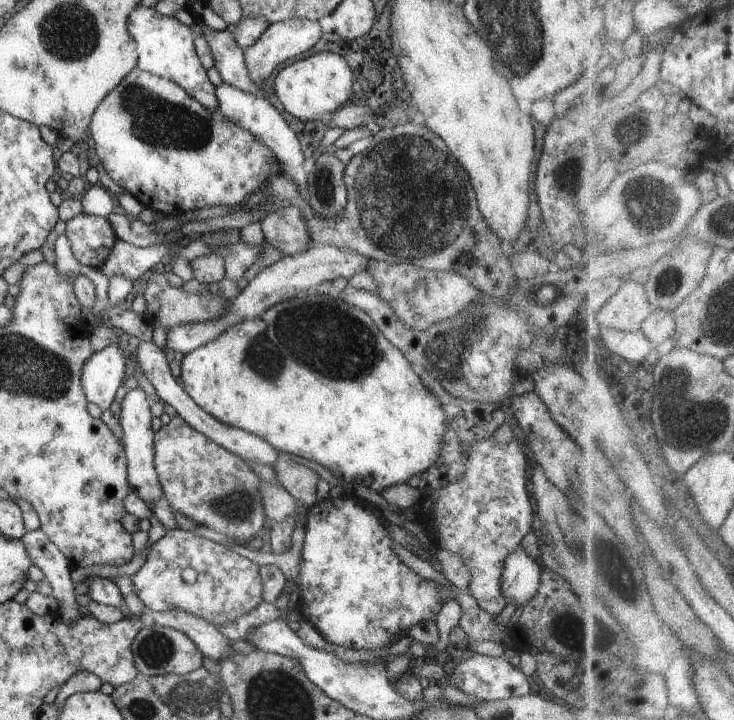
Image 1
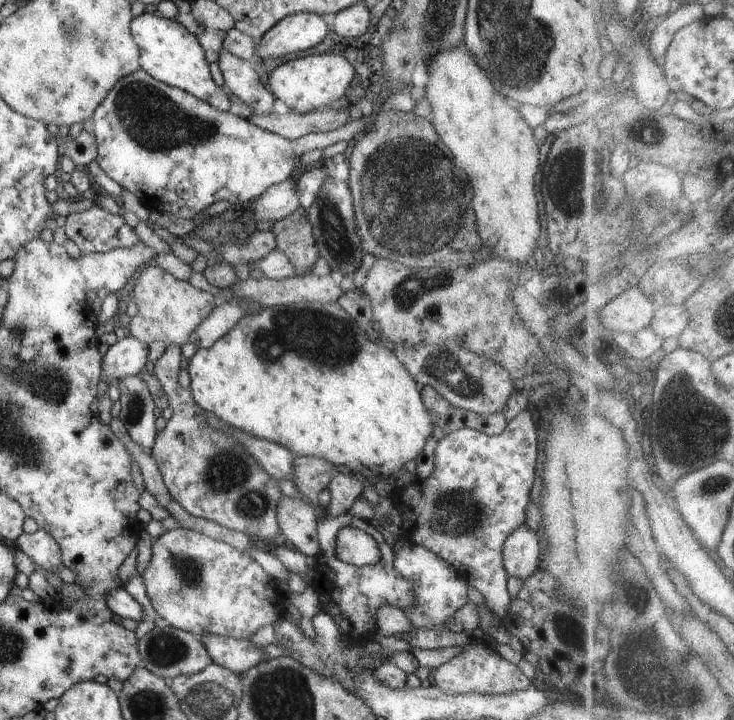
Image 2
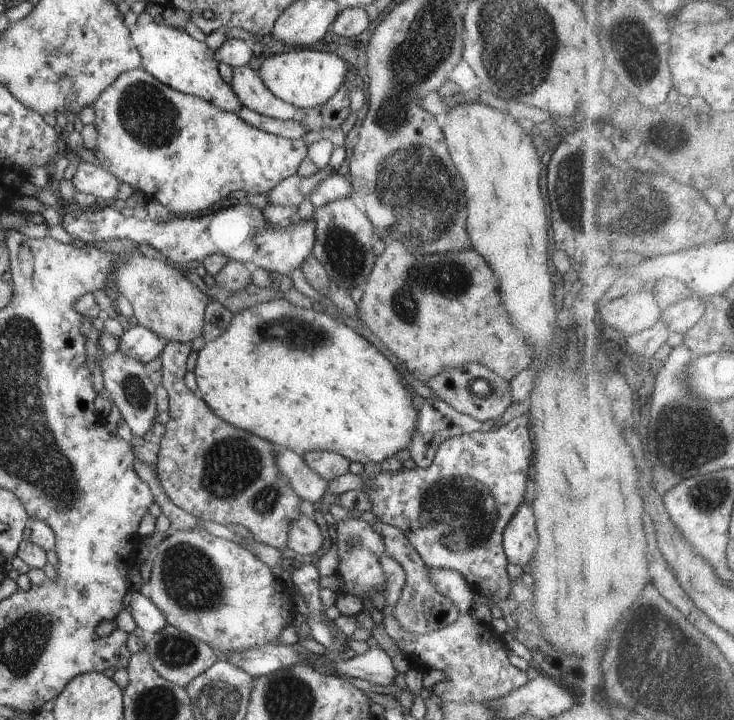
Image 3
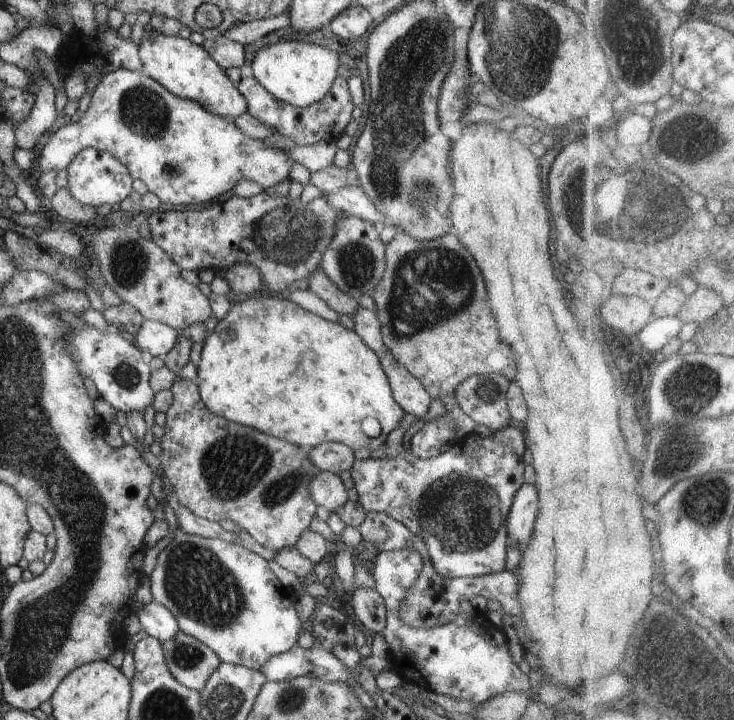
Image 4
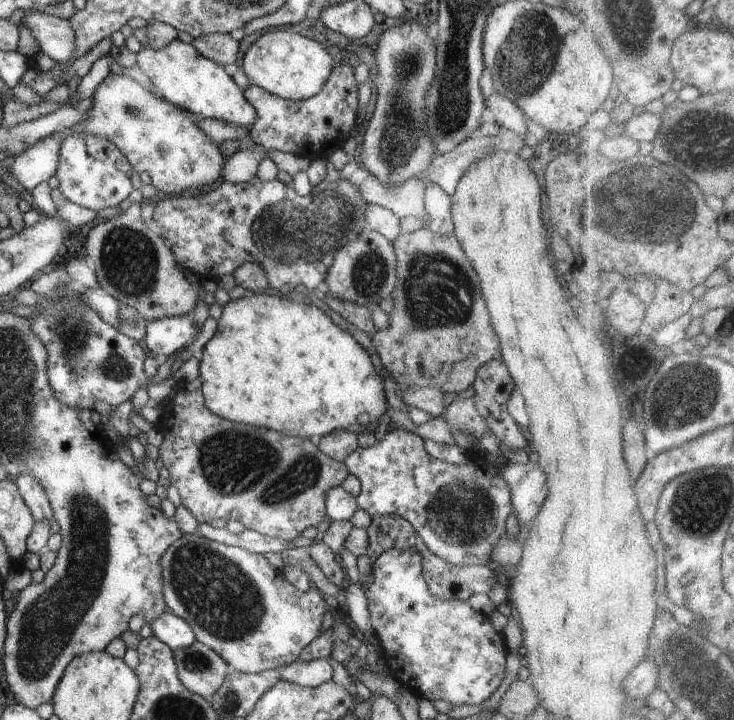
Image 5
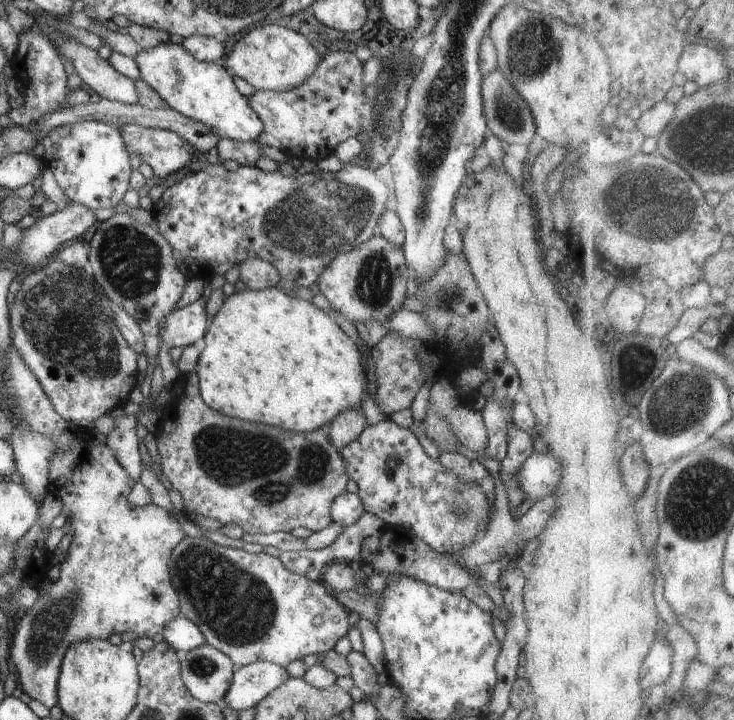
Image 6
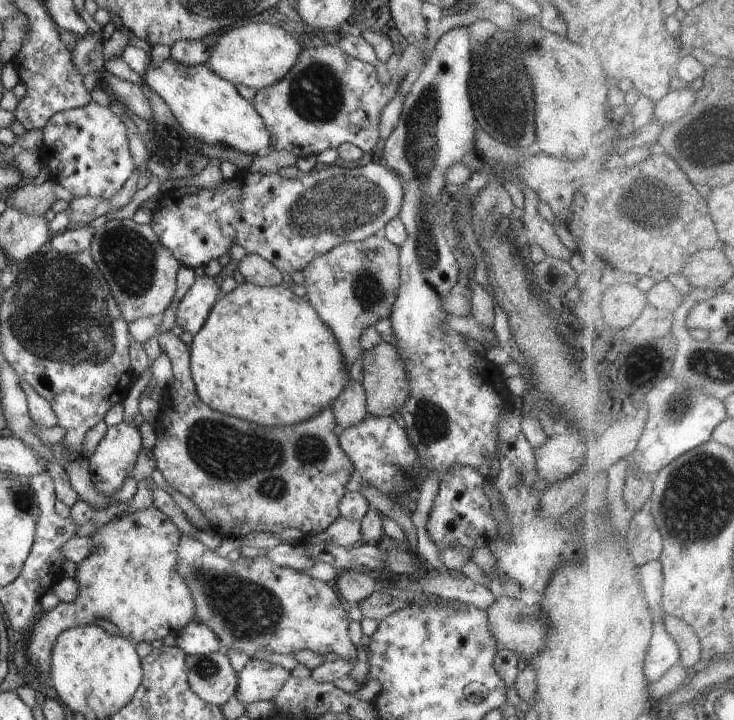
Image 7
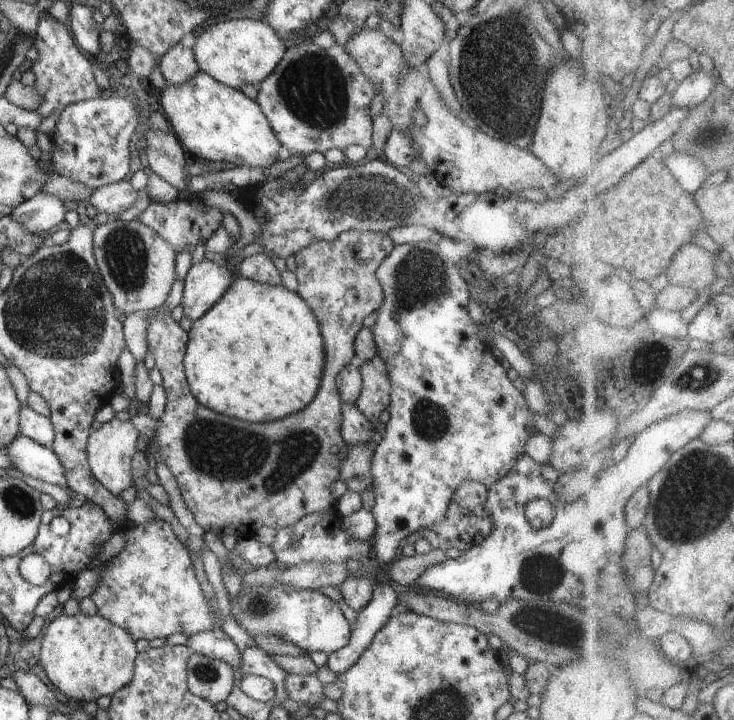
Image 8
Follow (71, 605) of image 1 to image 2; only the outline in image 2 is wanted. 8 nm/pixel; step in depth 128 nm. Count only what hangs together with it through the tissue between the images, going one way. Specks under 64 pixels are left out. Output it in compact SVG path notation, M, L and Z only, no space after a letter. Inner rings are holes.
M39 528L34 534L23 532L15 545L28 555L42 572L58 574L58 569L64 566L58 543L43 528Z

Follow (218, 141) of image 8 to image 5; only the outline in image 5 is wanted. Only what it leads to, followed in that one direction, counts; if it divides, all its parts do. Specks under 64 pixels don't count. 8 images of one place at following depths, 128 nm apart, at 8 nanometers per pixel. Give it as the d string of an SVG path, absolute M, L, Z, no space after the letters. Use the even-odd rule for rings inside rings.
M174 39L160 49L143 47L136 53L140 70L154 85L154 93L176 104L181 110L188 110L196 117L222 120L242 128L252 128L256 122L255 108L246 100L243 90L217 62L200 56L191 44Z

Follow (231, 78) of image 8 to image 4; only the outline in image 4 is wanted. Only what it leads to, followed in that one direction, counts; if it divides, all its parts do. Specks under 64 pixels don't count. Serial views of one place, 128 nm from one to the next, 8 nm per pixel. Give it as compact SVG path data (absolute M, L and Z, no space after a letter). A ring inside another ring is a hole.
M280 39L276 44L262 46L246 72L254 76L274 98L296 107L307 107L322 100L338 76L338 54L313 43Z

